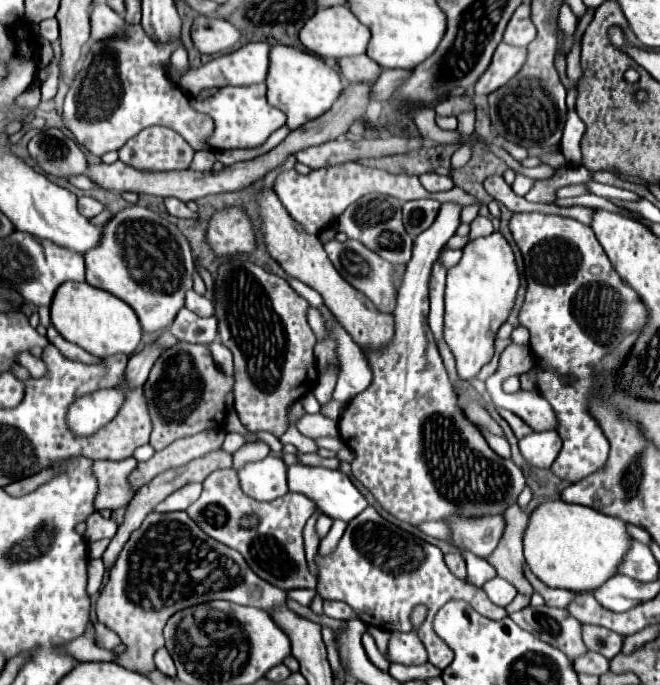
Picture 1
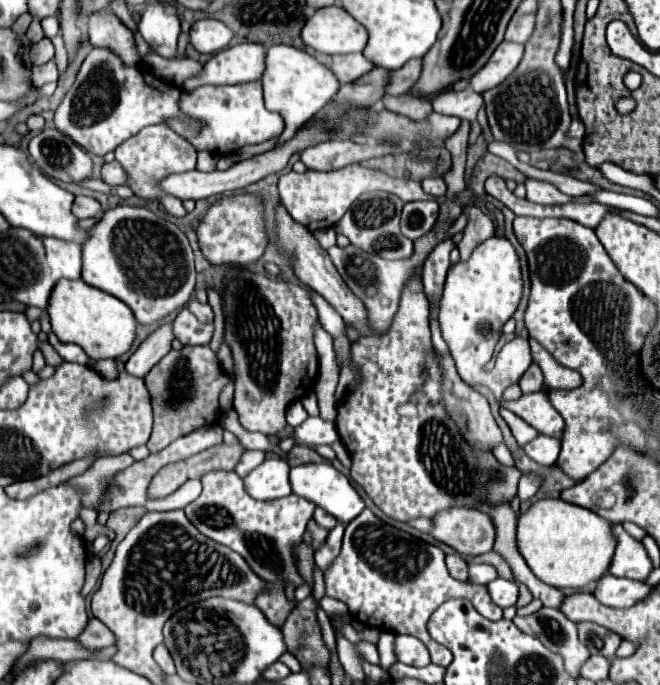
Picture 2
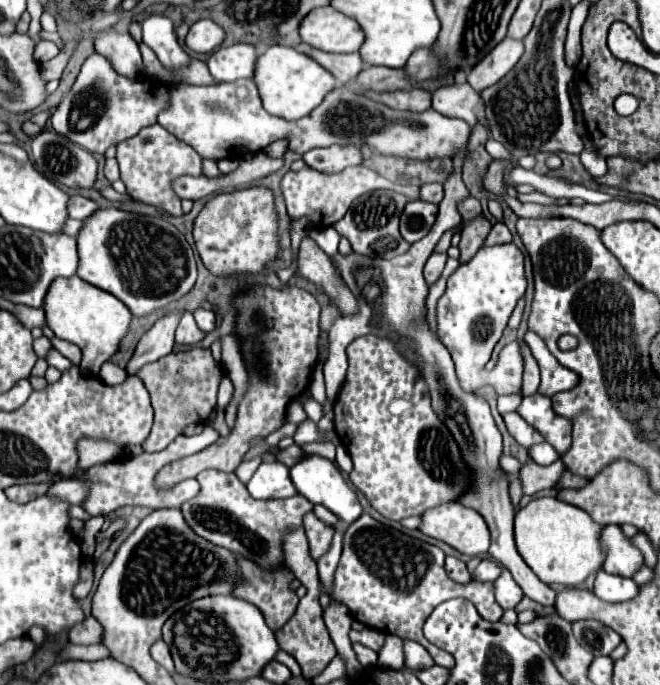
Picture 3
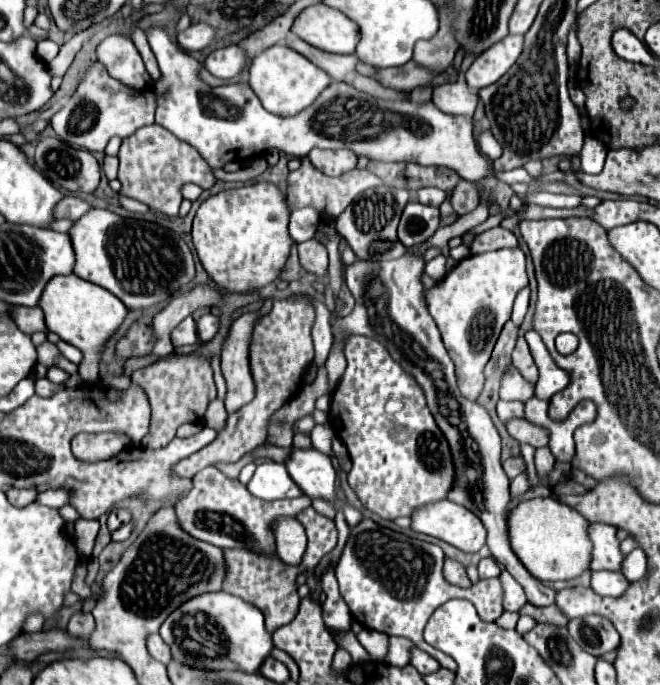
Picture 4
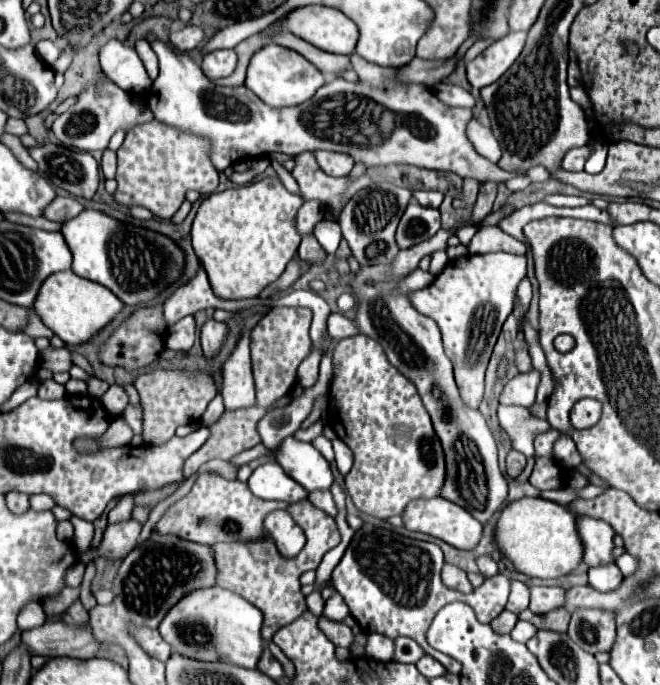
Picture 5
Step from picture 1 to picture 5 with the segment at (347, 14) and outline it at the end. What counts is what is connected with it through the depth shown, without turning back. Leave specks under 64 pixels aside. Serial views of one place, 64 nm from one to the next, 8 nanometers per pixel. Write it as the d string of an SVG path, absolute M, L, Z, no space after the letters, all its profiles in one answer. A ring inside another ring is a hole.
M304 6L292 10L282 22L284 28L316 48L352 54L358 40L356 24L336 8Z

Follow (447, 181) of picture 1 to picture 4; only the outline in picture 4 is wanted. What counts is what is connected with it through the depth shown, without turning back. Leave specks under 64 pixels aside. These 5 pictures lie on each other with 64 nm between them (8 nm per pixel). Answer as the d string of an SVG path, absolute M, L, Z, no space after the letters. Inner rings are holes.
M420 188L418 190L418 202L420 204L432 204L432 206L440 206L446 198L446 192L438 190L438 188Z

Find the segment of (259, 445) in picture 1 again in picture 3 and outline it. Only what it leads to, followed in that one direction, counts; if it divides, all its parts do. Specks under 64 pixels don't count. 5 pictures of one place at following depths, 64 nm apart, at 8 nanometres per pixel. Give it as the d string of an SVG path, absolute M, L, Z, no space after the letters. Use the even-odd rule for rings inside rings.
M254 458L254 460L250 460L250 462L242 462L238 468L236 468L236 476L240 478L240 482L248 482L250 478L252 478L252 474L256 472L256 468L260 466L260 458Z

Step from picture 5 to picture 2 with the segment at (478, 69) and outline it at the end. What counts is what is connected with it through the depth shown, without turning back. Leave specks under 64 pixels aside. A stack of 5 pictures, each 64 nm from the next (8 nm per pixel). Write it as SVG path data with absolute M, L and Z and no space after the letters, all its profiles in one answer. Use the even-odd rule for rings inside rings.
M502 42L494 54L490 56L488 64L484 64L484 68L480 72L476 72L476 76L472 76L470 86L472 90L476 90L478 94L498 86L500 82L504 82L520 64L524 54L524 46L522 44L512 44L512 42Z

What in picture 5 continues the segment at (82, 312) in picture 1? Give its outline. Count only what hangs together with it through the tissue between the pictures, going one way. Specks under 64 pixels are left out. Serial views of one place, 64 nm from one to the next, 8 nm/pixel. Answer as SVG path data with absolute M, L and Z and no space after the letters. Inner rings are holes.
M68 270L56 272L48 276L48 280L44 280L44 284L40 286L40 296L36 296L34 312L66 344L80 344L96 334L102 326L106 326L122 310L122 306L124 304L108 288L80 278L72 270Z

